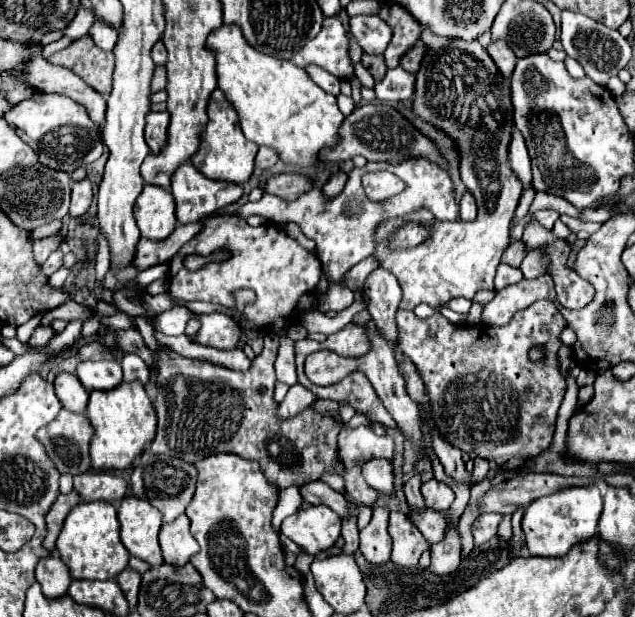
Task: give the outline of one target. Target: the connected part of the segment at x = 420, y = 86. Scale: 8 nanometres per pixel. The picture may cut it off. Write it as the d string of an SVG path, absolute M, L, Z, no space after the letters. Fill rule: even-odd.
M424 27L420 41L426 45L426 55L422 59L422 67L416 73L416 89L412 99L412 113L418 115L422 121L430 123L432 127L444 131L458 147L460 153L460 179L462 183L474 193L478 203L478 217L470 223L466 221L436 221L434 215L426 209L410 213L402 219L384 221L376 231L376 257L380 259L382 267L392 271L398 277L398 283L402 287L402 309L414 309L420 303L428 303L432 307L442 307L450 299L464 297L472 299L480 289L494 289L494 275L496 267L500 263L500 257L504 249L510 245L510 223L518 205L518 199L522 195L524 185L516 177L516 173L510 169L508 163L508 145L512 141L514 133L514 119L512 119L512 99L510 99L510 79L506 79L496 63L490 59L488 51L480 45L478 39L464 41L464 39L446 39L442 35L434 35L428 27ZM402 223L420 223L430 227L430 237L422 241L416 247L408 249L390 249L388 235L396 233Z

